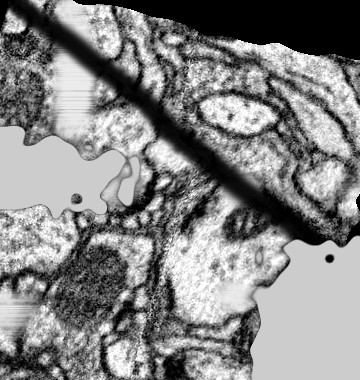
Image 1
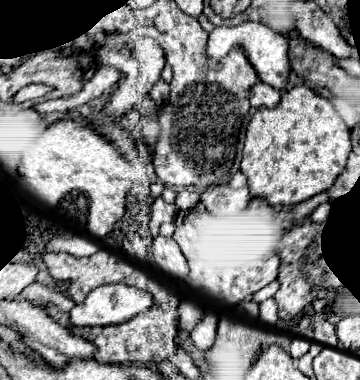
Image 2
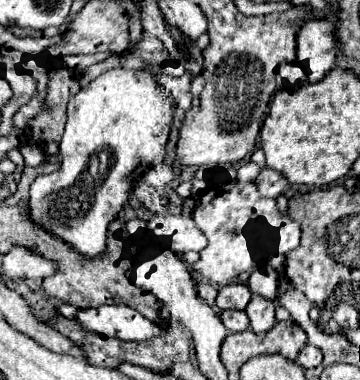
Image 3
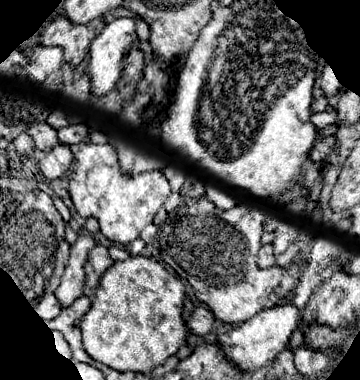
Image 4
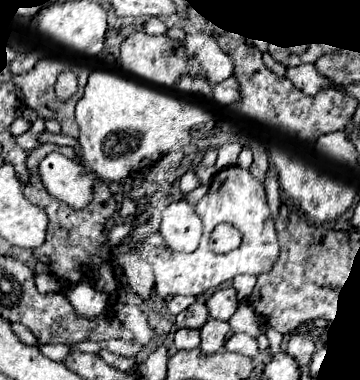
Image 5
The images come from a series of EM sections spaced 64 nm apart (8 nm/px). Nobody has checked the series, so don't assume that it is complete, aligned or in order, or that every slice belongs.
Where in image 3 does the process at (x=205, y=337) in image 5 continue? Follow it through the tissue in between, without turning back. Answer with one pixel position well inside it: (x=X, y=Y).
(x=262, y=312)

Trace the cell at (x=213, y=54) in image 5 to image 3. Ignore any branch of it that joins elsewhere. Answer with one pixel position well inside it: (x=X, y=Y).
(x=186, y=16)

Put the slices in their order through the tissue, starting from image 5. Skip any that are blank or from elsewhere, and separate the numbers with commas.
5, 3, 1, 2, 4

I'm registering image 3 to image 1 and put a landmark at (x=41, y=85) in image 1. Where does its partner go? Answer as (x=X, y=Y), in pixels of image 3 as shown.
(x=325, y=264)

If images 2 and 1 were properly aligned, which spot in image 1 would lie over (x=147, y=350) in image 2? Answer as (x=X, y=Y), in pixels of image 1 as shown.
(x=212, y=61)

